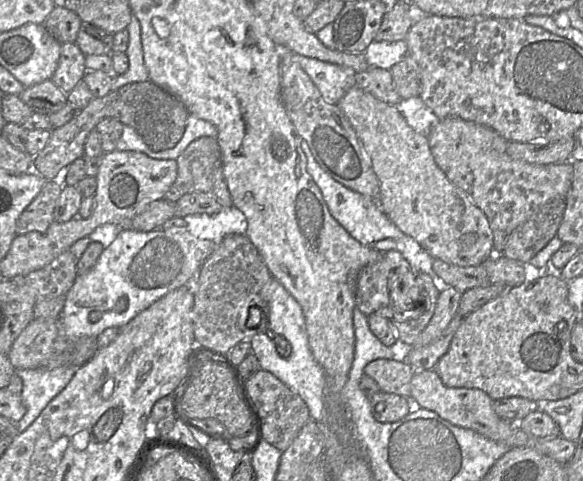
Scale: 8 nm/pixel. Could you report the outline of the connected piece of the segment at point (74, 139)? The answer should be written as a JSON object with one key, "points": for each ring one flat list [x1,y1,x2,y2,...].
{"points":[[152,81,134,82,111,91,108,95,93,99,67,124,51,129,51,135,41,152,33,157,33,169,46,180,52,181,61,170,85,155,86,138,104,118,116,118,123,125,132,127,143,139,158,138,161,143,180,141,187,124,189,111,185,105]]}

